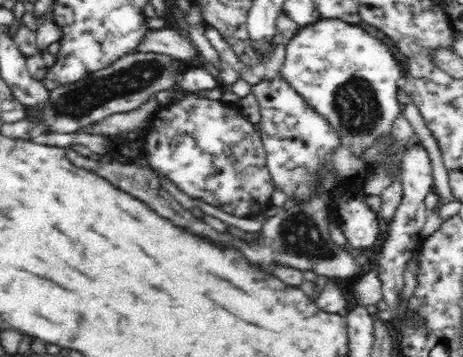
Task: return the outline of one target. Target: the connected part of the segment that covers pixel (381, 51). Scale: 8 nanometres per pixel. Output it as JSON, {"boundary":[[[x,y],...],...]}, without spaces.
{"boundary":[[[320,18],[320,20],[314,20],[314,22],[306,24],[306,26],[300,26],[296,30],[296,34],[285,45],[285,53],[285,60],[279,70],[280,77],[287,80],[294,87],[294,90],[297,90],[298,94],[301,94],[318,114],[321,114],[332,127],[339,131],[344,146],[356,153],[360,148],[370,146],[378,136],[390,133],[392,124],[401,111],[400,103],[397,99],[397,89],[400,88],[397,79],[401,77],[402,69],[400,69],[400,65],[396,61],[396,58],[394,58],[394,54],[390,51],[390,48],[382,40],[374,37],[374,35],[370,35],[359,23],[350,23],[339,18]]]}

